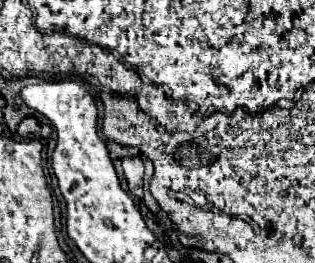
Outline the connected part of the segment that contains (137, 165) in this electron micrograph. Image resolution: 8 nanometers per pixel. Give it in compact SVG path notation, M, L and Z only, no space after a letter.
M126 156L122 159L122 168L126 180L128 180L128 188L134 196L142 198L142 178L144 178L144 164L138 156Z

